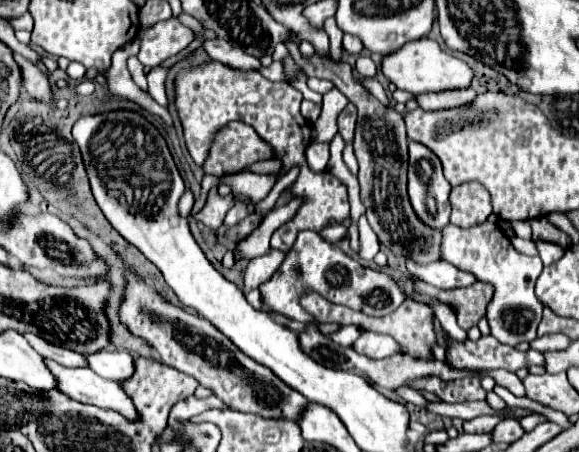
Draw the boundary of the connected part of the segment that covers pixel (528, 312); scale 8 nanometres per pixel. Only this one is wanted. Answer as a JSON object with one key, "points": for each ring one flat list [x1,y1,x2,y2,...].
{"points":[[481,222,471,228,445,226,443,228,443,260,451,262,459,270,473,272,476,278,493,284,495,296,487,306,487,320,491,334,503,342,513,344,513,338,521,338,521,334,537,334,537,326,541,322,543,304,535,296,535,280,543,270,539,256,525,256,517,252,503,230,493,222]]}

